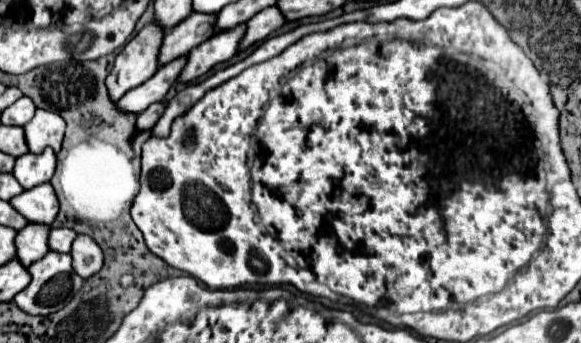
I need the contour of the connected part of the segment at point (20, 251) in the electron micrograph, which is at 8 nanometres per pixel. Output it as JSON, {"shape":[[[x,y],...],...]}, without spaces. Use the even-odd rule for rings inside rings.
{"shape":[[[28,224],[22,228],[16,236],[16,256],[24,266],[30,266],[32,262],[40,260],[48,252],[48,234],[50,226],[38,226]]]}

